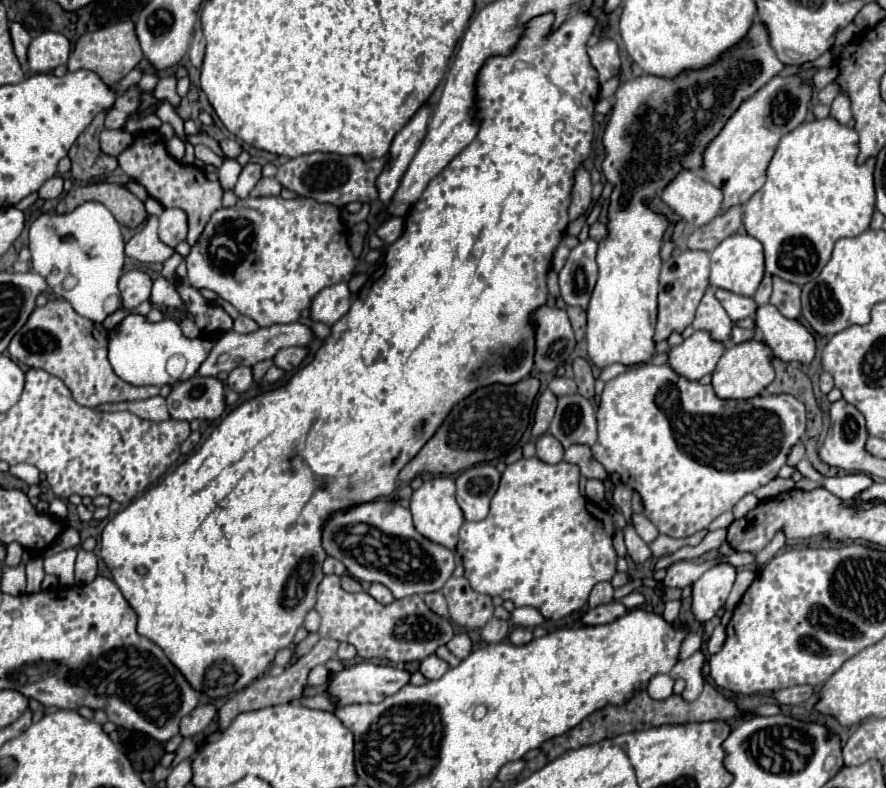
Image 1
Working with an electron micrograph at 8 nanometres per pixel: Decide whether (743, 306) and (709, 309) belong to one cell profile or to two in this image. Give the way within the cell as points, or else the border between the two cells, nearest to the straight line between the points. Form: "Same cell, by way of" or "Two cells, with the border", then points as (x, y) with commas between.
Two cells, with the border (714, 288), (715, 297), (719, 300), (719, 303), (721, 303), (723, 309), (727, 312), (727, 315), (729, 315), (729, 317), (734, 322)

